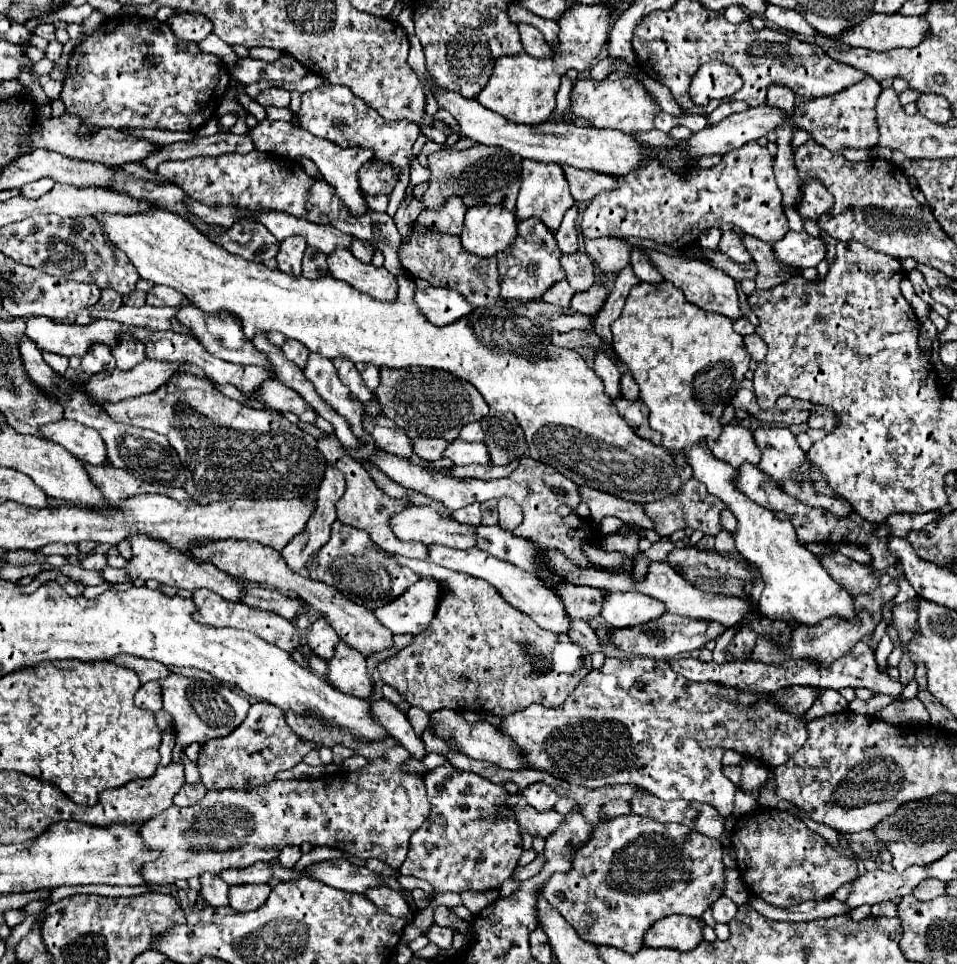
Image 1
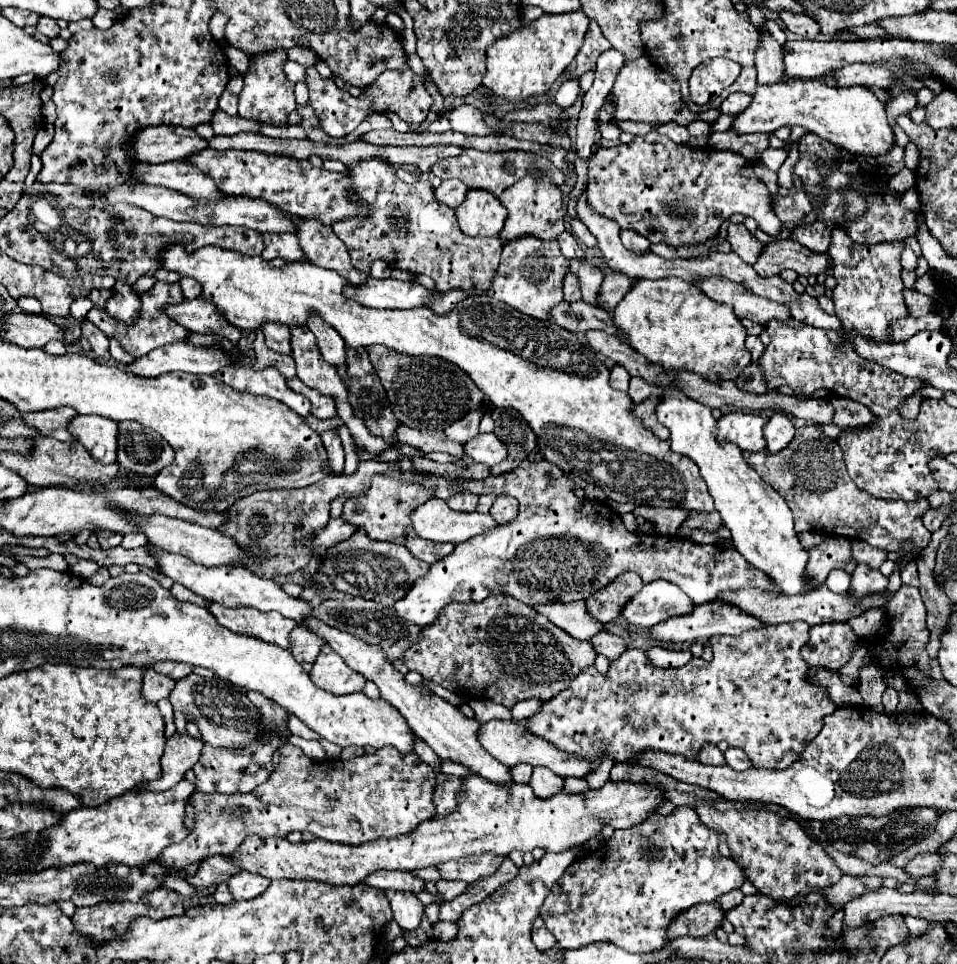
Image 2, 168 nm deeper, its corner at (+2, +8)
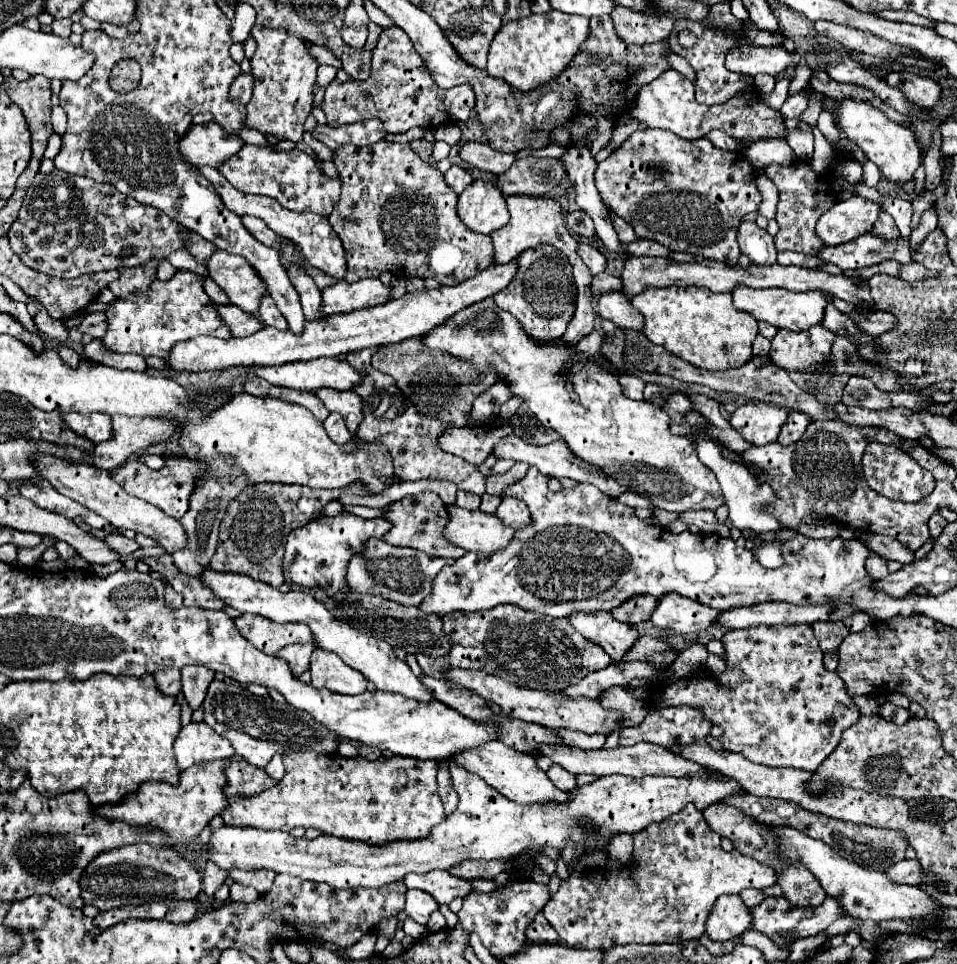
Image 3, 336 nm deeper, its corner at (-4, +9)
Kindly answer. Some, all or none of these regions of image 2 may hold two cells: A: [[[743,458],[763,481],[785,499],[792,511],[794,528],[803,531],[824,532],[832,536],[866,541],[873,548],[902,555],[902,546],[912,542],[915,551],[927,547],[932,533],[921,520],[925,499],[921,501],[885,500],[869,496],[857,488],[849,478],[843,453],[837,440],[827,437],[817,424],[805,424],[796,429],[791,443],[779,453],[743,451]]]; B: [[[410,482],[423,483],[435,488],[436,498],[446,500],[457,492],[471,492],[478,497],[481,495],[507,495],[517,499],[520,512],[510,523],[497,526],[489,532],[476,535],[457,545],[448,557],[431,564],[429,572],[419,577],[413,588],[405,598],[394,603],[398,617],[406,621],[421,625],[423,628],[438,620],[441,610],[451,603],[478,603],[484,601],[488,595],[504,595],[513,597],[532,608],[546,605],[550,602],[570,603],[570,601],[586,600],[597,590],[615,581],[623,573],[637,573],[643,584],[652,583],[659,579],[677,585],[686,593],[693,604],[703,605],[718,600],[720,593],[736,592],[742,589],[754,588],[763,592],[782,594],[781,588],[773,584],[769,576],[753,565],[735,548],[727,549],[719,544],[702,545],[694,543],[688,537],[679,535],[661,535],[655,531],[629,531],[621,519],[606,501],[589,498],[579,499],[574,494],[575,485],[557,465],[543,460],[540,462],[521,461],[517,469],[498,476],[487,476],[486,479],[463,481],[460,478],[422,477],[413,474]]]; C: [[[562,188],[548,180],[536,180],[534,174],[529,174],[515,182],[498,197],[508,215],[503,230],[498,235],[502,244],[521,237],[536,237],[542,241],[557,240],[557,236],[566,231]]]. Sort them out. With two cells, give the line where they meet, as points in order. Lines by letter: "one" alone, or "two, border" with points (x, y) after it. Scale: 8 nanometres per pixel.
A: one
B: one
C: one

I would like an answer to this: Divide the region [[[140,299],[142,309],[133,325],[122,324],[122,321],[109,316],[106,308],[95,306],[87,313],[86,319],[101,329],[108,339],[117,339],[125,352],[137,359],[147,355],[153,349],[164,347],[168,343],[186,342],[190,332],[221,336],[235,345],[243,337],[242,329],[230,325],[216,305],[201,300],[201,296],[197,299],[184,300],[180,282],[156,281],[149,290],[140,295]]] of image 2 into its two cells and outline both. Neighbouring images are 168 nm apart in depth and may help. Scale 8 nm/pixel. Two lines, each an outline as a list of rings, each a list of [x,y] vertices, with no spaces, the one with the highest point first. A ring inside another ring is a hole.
[[[156,281],[149,290],[140,295],[140,299],[142,309],[141,312],[139,312],[137,321],[134,321],[133,325],[122,324],[122,321],[109,316],[109,312],[106,312],[106,308],[103,309],[95,306],[87,313],[86,319],[101,329],[108,339],[117,339],[125,352],[130,353],[137,359],[147,355],[147,353],[150,353],[153,349],[164,347],[168,343],[186,342],[190,335],[189,330],[177,324],[177,322],[166,313],[166,306],[178,304],[183,300],[180,282],[164,283],[163,281]]]
[[[201,296],[168,305],[166,313],[189,332],[221,336],[235,345],[243,337],[242,329],[230,325],[219,308],[208,301],[201,300]]]

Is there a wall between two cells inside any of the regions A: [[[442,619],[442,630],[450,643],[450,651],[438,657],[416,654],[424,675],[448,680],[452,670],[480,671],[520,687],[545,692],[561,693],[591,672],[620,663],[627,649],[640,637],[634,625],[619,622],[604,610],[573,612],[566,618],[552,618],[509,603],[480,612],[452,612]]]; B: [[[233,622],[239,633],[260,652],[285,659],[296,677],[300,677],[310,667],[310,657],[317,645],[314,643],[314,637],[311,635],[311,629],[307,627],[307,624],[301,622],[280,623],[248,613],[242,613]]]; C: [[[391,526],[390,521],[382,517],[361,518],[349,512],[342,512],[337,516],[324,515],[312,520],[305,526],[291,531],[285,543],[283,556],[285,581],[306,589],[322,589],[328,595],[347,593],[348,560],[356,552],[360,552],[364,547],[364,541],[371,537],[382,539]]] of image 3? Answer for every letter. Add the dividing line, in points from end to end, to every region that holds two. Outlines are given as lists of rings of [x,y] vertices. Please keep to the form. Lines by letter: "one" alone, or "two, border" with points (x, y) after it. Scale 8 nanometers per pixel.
A: two, border (566, 618), (581, 635), (596, 643), (610, 657), (612, 662)
B: two, border (313, 642), (288, 643), (276, 654)
C: one

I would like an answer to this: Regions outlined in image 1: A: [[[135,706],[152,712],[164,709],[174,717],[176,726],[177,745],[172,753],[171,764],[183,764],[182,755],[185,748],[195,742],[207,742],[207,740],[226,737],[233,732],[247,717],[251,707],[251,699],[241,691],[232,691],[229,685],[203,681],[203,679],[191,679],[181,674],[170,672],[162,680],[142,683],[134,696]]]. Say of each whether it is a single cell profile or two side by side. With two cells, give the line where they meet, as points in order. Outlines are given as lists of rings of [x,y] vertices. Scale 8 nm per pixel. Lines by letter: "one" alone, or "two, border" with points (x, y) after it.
A: two, border (158, 680), (161, 694), (162, 708)

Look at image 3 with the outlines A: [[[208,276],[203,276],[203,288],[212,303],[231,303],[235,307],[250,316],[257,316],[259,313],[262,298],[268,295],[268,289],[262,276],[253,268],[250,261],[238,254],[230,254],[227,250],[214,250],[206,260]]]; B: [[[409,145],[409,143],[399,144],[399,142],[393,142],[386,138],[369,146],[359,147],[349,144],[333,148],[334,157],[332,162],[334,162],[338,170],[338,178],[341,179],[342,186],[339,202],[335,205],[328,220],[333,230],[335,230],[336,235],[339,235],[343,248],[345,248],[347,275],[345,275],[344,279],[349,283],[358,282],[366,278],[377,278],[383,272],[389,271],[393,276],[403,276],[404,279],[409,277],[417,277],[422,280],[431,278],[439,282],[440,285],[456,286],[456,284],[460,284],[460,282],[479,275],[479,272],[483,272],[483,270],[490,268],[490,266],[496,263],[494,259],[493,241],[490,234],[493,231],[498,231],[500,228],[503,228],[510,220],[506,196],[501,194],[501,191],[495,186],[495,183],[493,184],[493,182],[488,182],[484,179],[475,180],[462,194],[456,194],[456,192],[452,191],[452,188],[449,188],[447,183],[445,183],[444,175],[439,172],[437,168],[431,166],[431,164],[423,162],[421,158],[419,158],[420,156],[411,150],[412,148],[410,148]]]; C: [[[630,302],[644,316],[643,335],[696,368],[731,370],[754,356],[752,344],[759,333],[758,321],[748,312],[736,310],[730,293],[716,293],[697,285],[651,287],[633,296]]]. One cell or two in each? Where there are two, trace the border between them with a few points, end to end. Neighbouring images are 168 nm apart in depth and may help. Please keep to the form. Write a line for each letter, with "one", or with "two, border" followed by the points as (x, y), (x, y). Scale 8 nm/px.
A: two, border (208, 276), (221, 288), (230, 302)
B: two, border (458, 195), (455, 207), (458, 217), (474, 231), (489, 235)
C: one

